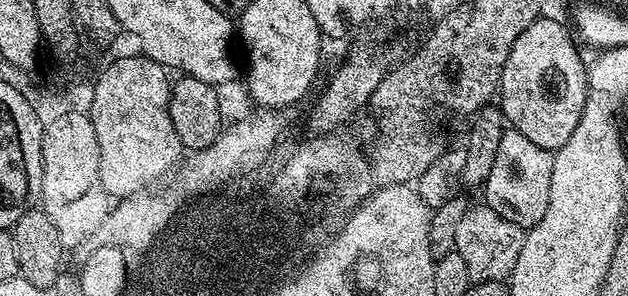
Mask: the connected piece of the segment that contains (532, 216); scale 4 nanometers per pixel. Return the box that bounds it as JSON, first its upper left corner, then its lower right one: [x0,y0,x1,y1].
[482,128,554,229]

